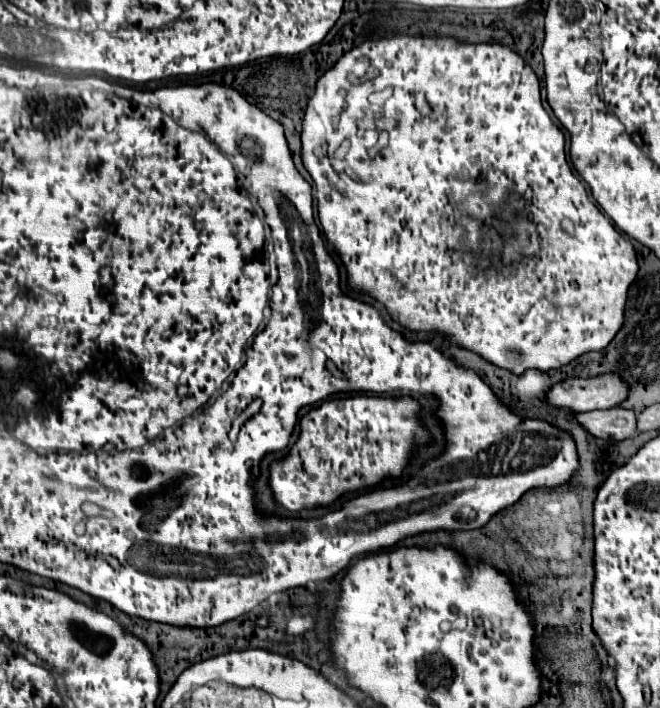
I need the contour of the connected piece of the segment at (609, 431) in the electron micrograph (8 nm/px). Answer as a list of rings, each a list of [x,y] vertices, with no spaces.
[[[612,407],[604,411],[588,411],[588,413],[576,413],[574,421],[580,423],[580,427],[598,439],[628,439],[636,435],[636,413]]]

